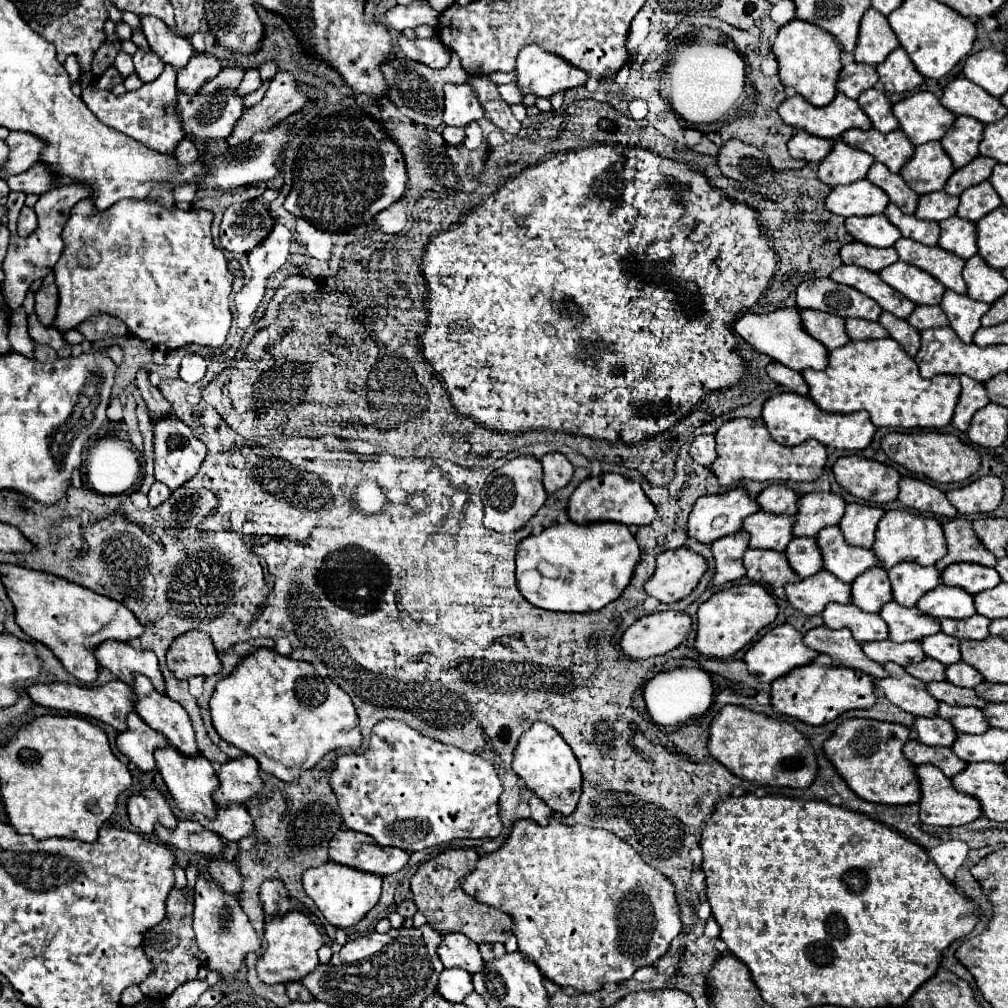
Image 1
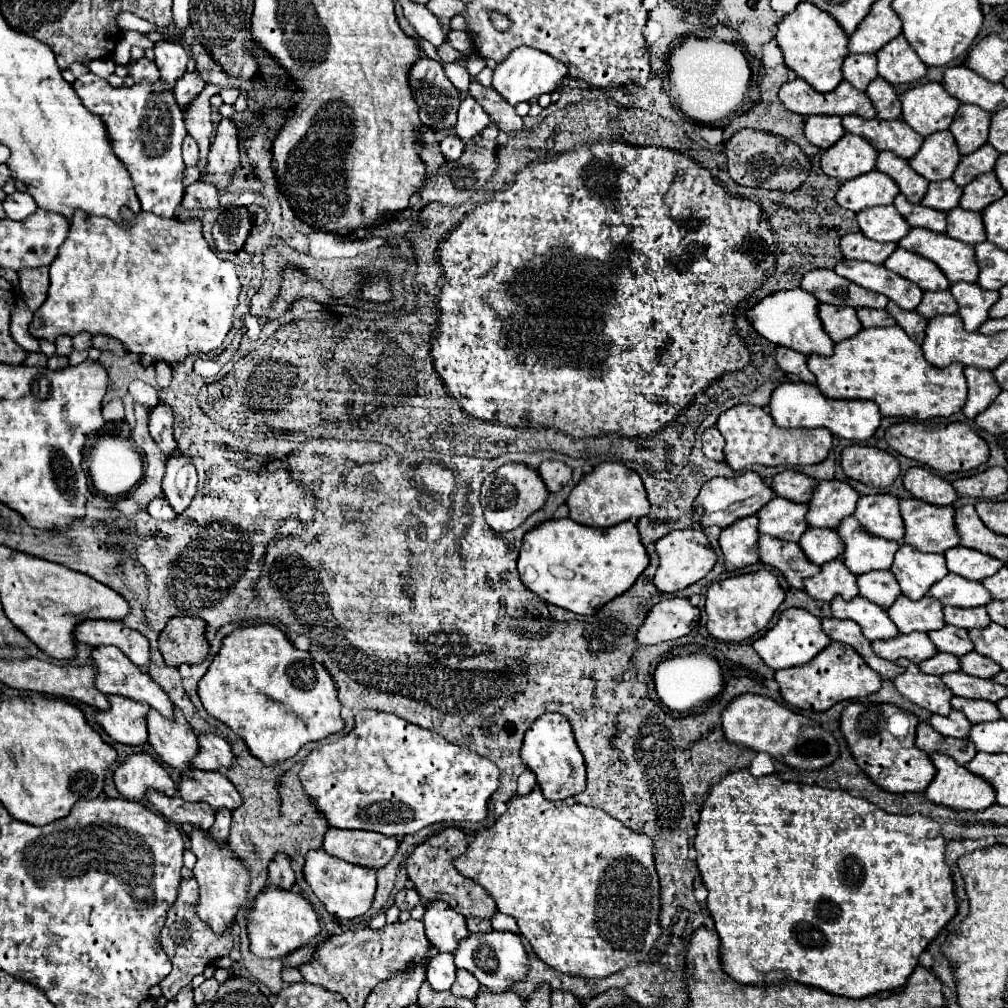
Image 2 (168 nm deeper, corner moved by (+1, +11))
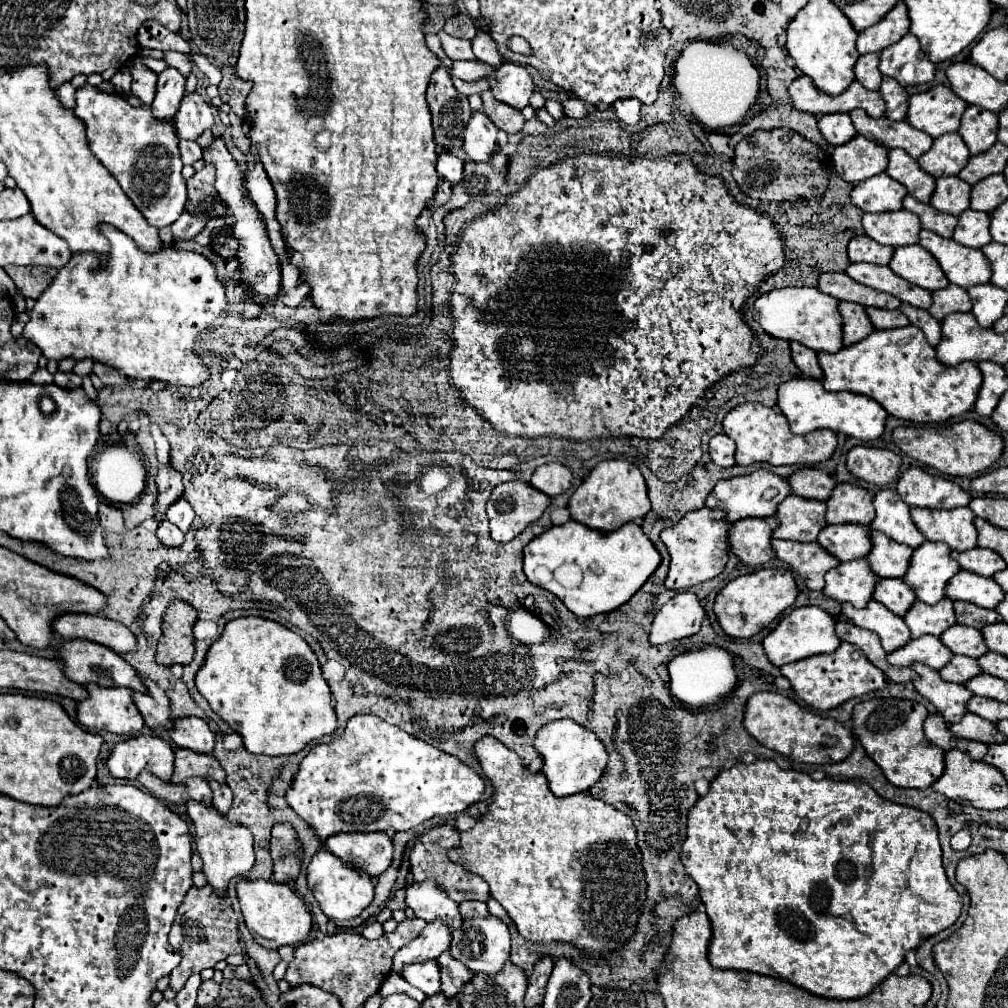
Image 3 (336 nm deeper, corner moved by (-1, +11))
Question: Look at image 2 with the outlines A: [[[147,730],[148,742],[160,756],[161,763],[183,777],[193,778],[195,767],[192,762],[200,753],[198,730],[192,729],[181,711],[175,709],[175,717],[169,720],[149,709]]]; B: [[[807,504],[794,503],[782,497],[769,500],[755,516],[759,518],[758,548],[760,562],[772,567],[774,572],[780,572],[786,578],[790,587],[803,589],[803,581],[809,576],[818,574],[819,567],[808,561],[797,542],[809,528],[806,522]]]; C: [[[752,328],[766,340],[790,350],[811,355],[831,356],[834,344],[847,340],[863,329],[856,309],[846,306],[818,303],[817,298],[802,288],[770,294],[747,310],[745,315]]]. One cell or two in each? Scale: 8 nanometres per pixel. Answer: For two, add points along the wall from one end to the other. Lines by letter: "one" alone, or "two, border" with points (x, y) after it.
A: one
B: two, border (759, 534), (772, 535), (796, 543)
C: two, border (819, 303), (817, 305), (817, 315), (821, 321), (821, 326), (834, 343)

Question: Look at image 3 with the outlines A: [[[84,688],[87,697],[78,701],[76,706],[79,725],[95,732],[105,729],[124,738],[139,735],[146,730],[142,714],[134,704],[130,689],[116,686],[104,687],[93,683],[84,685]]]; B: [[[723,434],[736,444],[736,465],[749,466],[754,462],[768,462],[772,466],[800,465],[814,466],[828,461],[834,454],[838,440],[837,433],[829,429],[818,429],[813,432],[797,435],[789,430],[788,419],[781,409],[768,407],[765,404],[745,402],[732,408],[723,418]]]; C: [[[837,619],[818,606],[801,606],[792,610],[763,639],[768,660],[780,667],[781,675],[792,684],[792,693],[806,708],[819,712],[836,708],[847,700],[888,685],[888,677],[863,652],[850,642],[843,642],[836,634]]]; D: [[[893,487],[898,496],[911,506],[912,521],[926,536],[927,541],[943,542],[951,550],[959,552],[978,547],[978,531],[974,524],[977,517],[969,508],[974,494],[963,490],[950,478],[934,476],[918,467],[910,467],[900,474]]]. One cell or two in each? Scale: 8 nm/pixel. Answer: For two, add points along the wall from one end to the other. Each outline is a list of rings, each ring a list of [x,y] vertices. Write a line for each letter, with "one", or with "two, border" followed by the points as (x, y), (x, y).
A: one
B: one
C: two, border (841, 641), (836, 649), (828, 653), (809, 655), (780, 667)
D: two, border (968, 506), (950, 508), (911, 507)

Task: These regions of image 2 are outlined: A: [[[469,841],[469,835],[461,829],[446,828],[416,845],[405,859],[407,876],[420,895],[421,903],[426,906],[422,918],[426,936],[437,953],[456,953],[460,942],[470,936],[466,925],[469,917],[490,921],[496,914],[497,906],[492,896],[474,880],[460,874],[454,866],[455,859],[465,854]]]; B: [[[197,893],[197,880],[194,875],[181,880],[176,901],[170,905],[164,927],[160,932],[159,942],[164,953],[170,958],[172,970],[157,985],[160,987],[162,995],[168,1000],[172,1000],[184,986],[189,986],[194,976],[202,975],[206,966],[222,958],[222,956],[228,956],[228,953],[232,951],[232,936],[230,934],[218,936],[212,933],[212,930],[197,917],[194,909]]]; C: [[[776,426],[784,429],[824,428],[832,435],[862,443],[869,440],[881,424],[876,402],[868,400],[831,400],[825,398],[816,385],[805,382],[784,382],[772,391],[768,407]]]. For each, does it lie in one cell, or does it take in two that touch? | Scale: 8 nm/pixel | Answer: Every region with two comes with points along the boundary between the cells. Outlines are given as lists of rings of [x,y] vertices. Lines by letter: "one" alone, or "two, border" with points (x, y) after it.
A: two, border (424, 904), (436, 900), (445, 901), (467, 918)
B: one
C: one

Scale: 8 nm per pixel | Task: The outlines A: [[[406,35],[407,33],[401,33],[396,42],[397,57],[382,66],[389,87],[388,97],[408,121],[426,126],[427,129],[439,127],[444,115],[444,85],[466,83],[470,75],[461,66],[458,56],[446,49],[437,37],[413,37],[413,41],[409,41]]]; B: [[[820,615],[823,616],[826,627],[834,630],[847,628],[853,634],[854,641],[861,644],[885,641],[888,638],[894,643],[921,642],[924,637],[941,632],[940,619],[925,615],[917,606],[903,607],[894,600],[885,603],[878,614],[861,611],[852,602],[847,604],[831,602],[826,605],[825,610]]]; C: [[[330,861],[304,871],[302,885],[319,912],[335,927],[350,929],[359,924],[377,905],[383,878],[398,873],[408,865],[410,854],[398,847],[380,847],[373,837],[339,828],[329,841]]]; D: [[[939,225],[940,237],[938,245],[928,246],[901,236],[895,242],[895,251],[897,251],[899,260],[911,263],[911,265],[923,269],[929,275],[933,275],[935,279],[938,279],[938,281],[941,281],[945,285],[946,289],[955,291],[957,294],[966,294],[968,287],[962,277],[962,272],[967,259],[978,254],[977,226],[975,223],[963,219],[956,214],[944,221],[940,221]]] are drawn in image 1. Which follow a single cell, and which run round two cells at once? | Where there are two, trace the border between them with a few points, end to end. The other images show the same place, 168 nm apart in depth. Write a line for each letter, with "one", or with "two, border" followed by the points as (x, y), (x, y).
A: two, border (453, 55), (449, 59), (448, 64), (440, 69), (431, 68), (417, 60), (397, 57)
B: two, border (878, 613), (887, 626), (888, 637)
C: two, border (330, 861), (334, 860), (337, 863), (345, 864), (358, 870), (371, 872), (382, 878)
D: two, border (937, 246), (951, 250), (965, 261)

